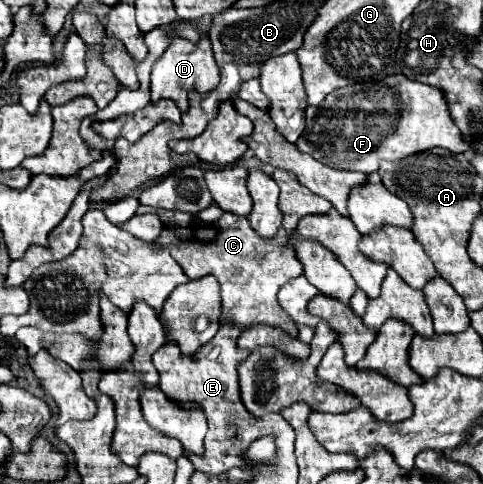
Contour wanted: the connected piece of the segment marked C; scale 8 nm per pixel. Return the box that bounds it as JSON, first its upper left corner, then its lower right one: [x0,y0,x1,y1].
[156,213,302,337]

